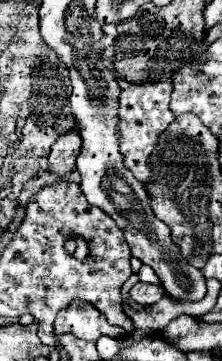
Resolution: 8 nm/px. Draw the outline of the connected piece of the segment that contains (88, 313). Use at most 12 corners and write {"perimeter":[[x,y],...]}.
{"perimeter":[[76,301],[58,313],[54,335],[96,343],[122,339],[96,307]]}

